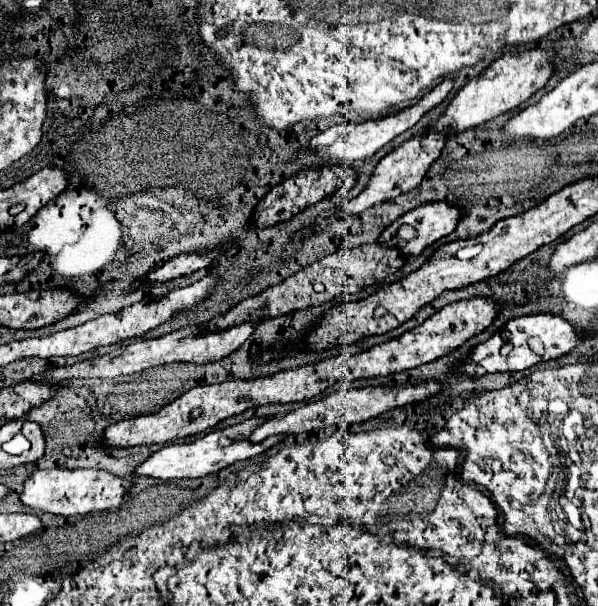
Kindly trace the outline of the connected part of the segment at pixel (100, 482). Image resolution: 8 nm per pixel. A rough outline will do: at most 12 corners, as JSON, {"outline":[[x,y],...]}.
{"outline":[[36,470],[20,502],[56,516],[118,508],[132,484],[104,470]]}

